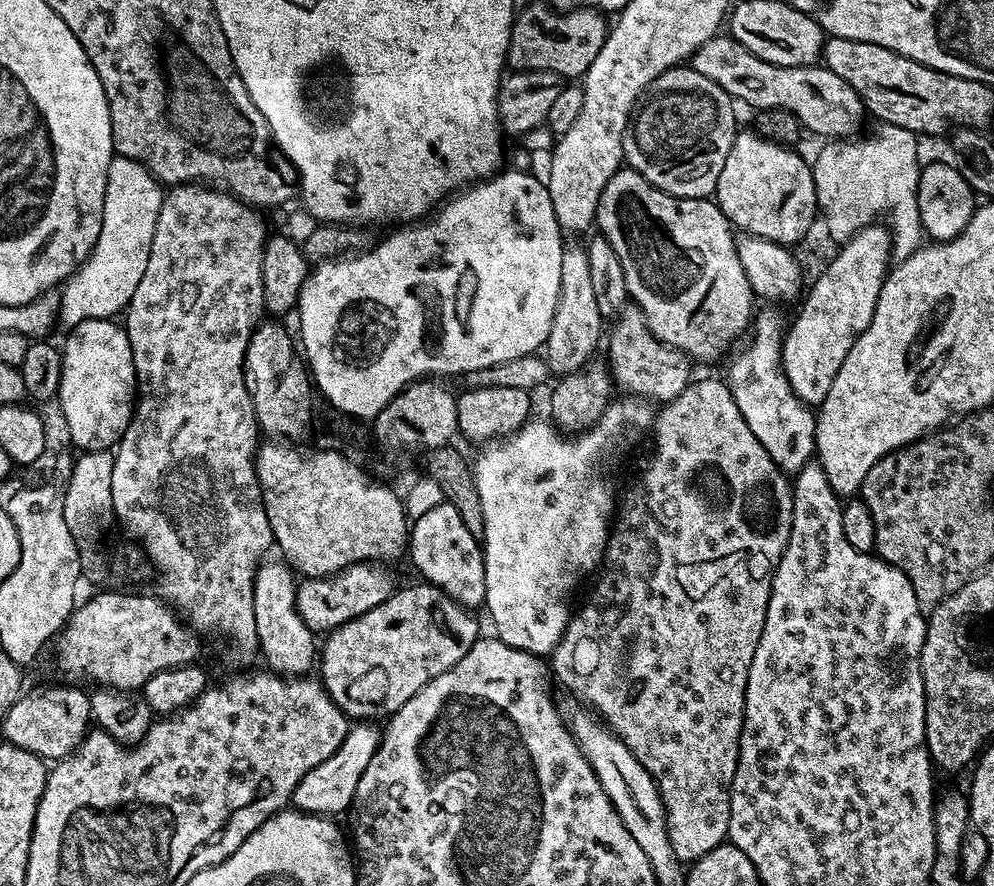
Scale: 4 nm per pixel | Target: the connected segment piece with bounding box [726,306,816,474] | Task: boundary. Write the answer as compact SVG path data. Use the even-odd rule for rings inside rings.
M764 306L761 312L759 309L755 313L750 335L727 357L726 383L742 418L746 418L746 426L750 426L754 438L766 446L766 454L774 458L785 474L795 474L813 459L816 450L816 412L796 397L780 364L786 331L786 319L780 312L783 311L779 307Z

